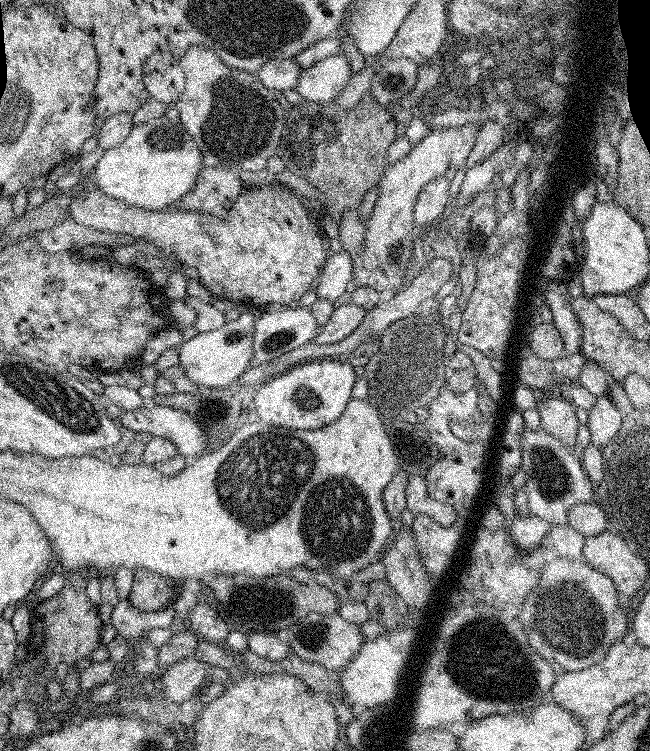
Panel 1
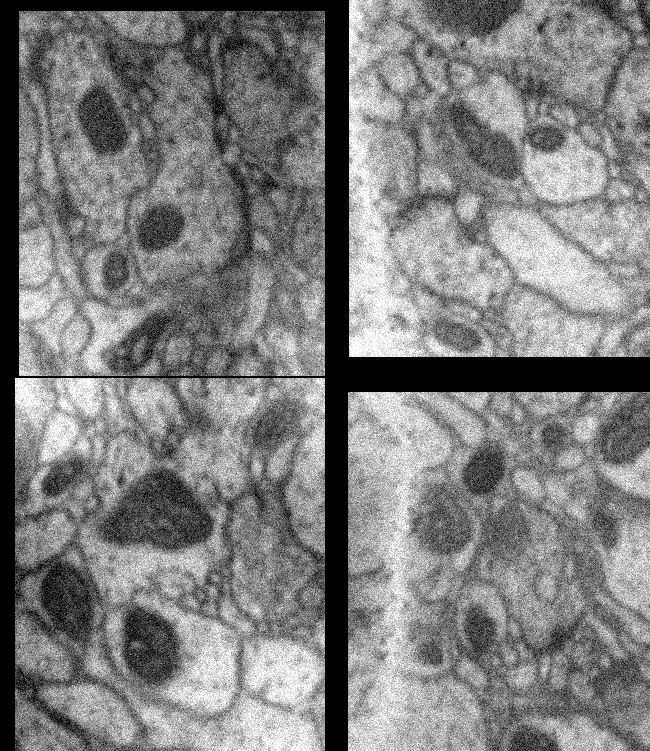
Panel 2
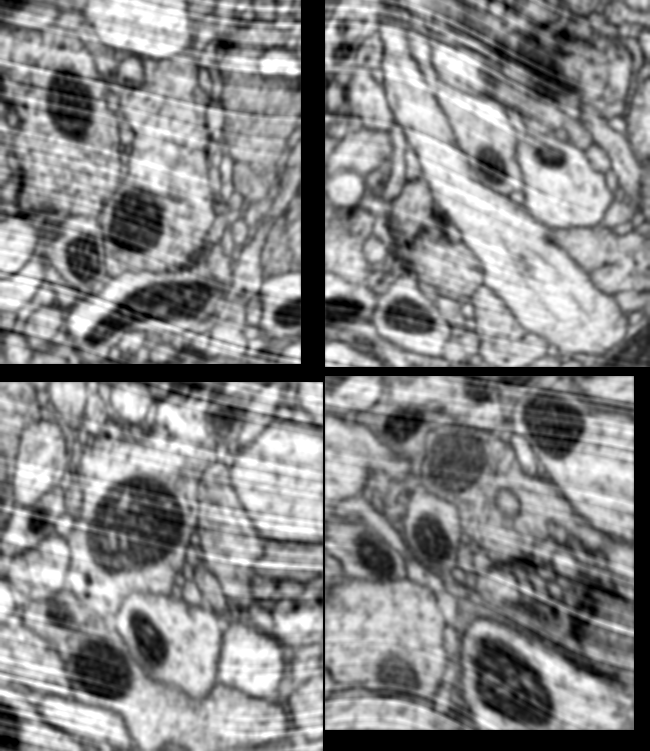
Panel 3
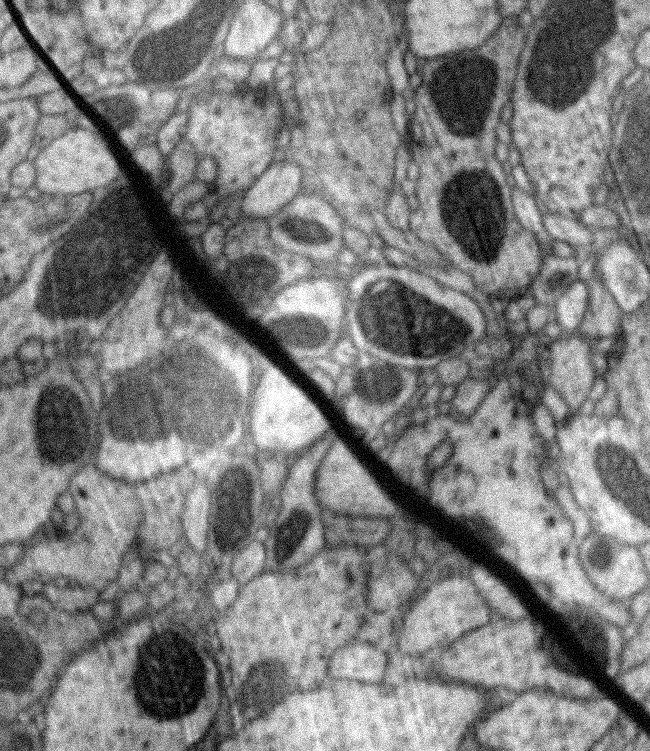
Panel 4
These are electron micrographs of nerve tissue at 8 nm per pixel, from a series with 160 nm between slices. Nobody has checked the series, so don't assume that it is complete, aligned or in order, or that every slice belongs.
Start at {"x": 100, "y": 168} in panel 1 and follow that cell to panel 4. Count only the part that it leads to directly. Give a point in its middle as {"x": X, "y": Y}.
{"x": 72, "y": 163}

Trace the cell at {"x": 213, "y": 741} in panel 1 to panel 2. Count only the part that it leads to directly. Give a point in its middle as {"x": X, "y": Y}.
{"x": 435, "y": 732}

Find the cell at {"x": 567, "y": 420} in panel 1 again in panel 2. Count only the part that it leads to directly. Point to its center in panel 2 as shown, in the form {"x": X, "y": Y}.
{"x": 84, "y": 386}

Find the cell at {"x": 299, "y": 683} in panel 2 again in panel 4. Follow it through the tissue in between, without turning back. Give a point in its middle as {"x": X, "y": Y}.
{"x": 449, "y": 609}

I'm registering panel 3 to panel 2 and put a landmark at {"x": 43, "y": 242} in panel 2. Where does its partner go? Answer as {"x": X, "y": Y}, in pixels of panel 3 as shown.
{"x": 12, "y": 232}

